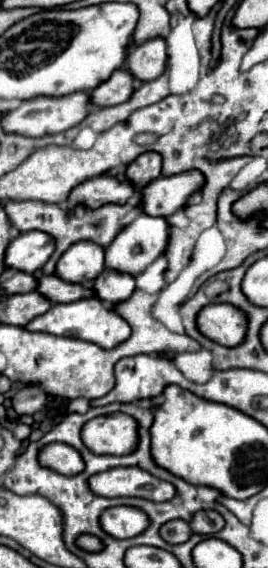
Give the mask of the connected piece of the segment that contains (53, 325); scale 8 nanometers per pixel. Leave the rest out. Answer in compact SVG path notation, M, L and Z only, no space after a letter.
M98 297L94 299L80 299L72 303L56 303L52 305L44 315L32 319L26 329L30 331L44 331L52 335L64 335L64 337L76 337L82 341L96 343L102 349L114 349L116 345L124 343L130 337L130 325L110 307L106 307Z

